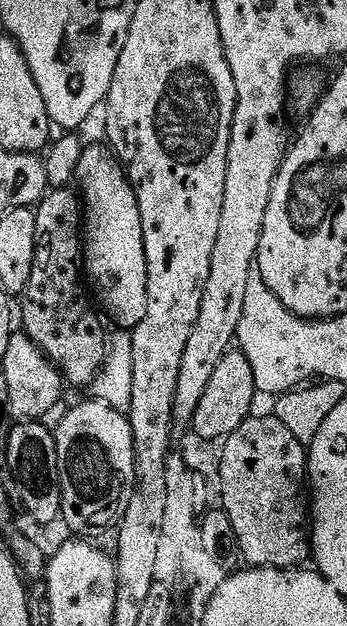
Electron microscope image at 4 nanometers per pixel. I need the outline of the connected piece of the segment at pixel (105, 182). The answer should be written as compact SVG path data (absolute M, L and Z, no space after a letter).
M110 145L90 146L84 149L79 167L75 173L78 189L81 191L83 204L83 262L85 274L95 285L94 293L99 293L98 301L107 305L106 313L119 326L124 326L127 332L134 331L141 324L147 307L147 257L145 256L145 240L141 228L141 212L135 189L127 178L123 163L115 157Z

